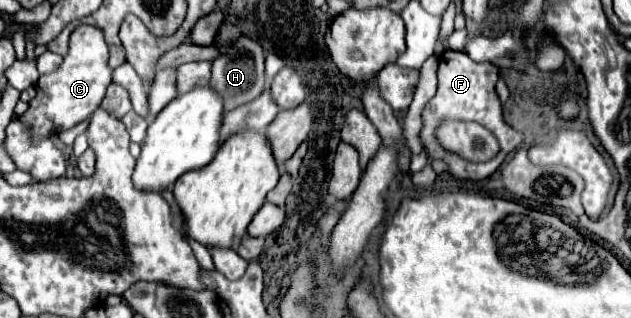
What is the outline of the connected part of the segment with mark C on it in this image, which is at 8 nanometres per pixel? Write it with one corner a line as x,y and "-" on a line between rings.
79,26
69,40
69,54
63,58
63,64
57,72
43,74
37,82
37,96
29,102
29,110
19,116
27,128
31,128
31,136
35,140
43,140
43,136
53,136
61,130
69,130
75,124
99,108
107,86
111,84
111,68
107,64
109,48
103,40
103,32
93,26

